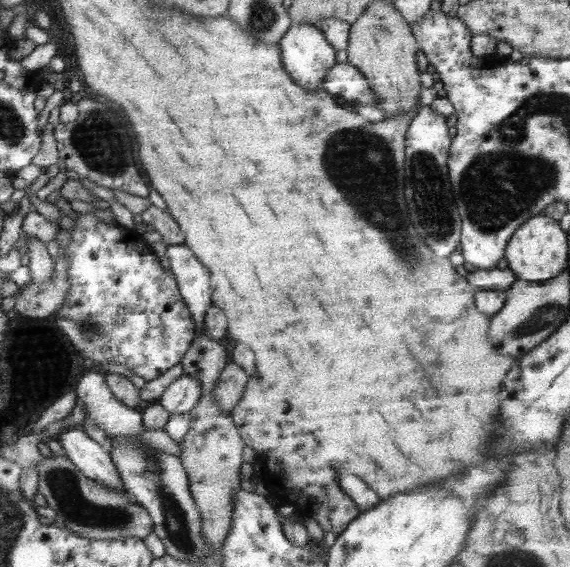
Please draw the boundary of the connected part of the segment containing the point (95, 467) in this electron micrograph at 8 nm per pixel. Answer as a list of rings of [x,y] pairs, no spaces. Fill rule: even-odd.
[[[71,424],[71,428],[69,428],[65,434],[61,435],[61,439],[59,441],[67,454],[66,457],[71,462],[74,462],[85,476],[88,476],[95,482],[104,484],[117,492],[123,492],[126,497],[129,497],[123,490],[121,478],[118,477],[118,466],[114,463],[110,452],[107,454],[106,450],[104,450],[98,442],[94,442],[94,440],[92,440],[92,438],[84,432],[83,424]]]

